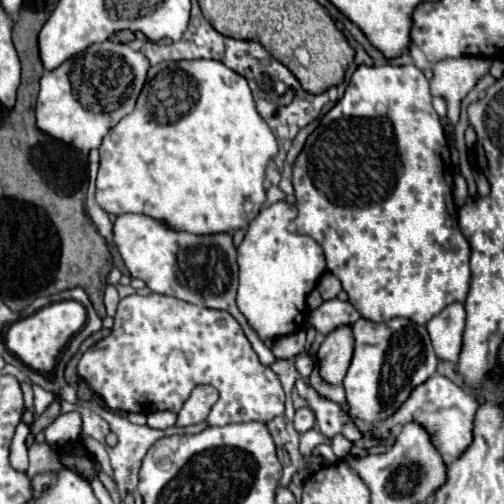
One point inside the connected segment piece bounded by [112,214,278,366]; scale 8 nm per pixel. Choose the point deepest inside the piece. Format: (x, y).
(202, 270)

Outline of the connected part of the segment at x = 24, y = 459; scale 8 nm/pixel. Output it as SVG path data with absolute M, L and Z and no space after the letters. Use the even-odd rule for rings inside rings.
M18 424L10 446L10 464L20 472L28 470L28 450L26 450L28 434L30 434L30 428L26 424Z

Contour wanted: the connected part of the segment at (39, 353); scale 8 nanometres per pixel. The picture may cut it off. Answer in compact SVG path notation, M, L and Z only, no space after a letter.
M76 300L54 302L36 310L26 318L12 322L6 330L4 344L24 366L40 374L50 374L58 362L58 356L62 354L70 338L84 326L84 322L86 322L86 308L80 302Z

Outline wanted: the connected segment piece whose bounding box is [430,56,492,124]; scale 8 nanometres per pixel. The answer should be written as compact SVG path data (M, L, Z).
M462 56L462 58L446 58L434 64L430 92L432 96L440 96L448 106L450 124L458 122L460 102L464 96L476 86L476 82L488 74L492 60L480 56Z

